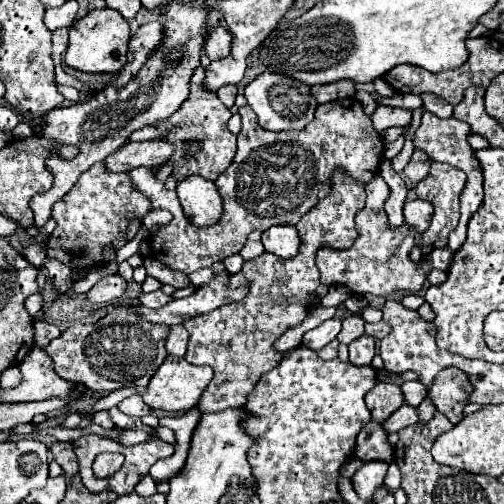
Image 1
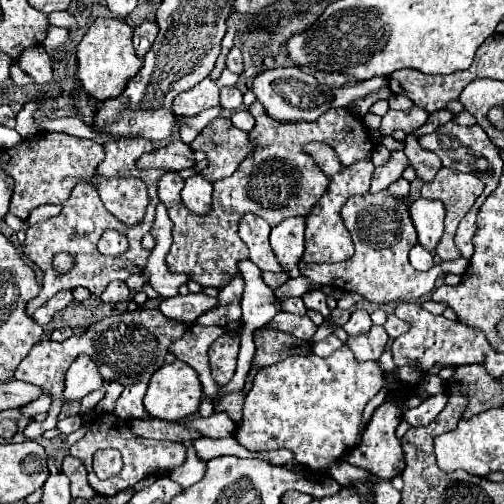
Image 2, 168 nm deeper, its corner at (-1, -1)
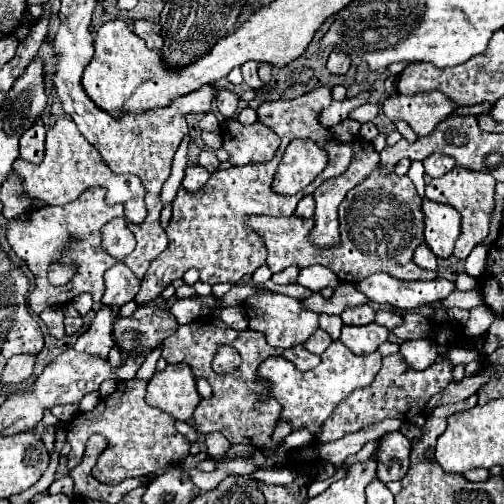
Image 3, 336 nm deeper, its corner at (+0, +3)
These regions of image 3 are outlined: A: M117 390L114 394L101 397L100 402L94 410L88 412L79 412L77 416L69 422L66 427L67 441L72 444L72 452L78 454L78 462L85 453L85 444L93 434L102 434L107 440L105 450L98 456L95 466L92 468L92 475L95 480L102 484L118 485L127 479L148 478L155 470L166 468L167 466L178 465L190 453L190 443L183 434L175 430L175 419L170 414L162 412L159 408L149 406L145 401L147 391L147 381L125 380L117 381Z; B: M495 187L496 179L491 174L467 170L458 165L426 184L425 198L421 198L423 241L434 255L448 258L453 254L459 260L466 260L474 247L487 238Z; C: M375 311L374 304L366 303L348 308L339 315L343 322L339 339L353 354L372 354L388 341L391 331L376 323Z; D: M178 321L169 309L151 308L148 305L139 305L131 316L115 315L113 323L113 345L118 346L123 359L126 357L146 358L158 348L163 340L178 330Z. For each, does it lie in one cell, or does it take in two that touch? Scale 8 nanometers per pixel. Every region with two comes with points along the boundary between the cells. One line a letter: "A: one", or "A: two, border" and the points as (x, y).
A: one
B: two, border (425, 197), (453, 207), (460, 215), (460, 232), (453, 243), (453, 253)
C: two, border (375, 321), (361, 325), (343, 325)
D: one

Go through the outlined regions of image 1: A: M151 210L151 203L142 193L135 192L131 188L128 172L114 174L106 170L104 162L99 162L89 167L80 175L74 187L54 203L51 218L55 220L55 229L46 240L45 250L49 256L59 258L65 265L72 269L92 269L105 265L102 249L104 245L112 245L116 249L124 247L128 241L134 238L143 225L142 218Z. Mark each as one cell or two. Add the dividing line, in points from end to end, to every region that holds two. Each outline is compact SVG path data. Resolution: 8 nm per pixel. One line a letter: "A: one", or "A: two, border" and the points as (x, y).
A: one

